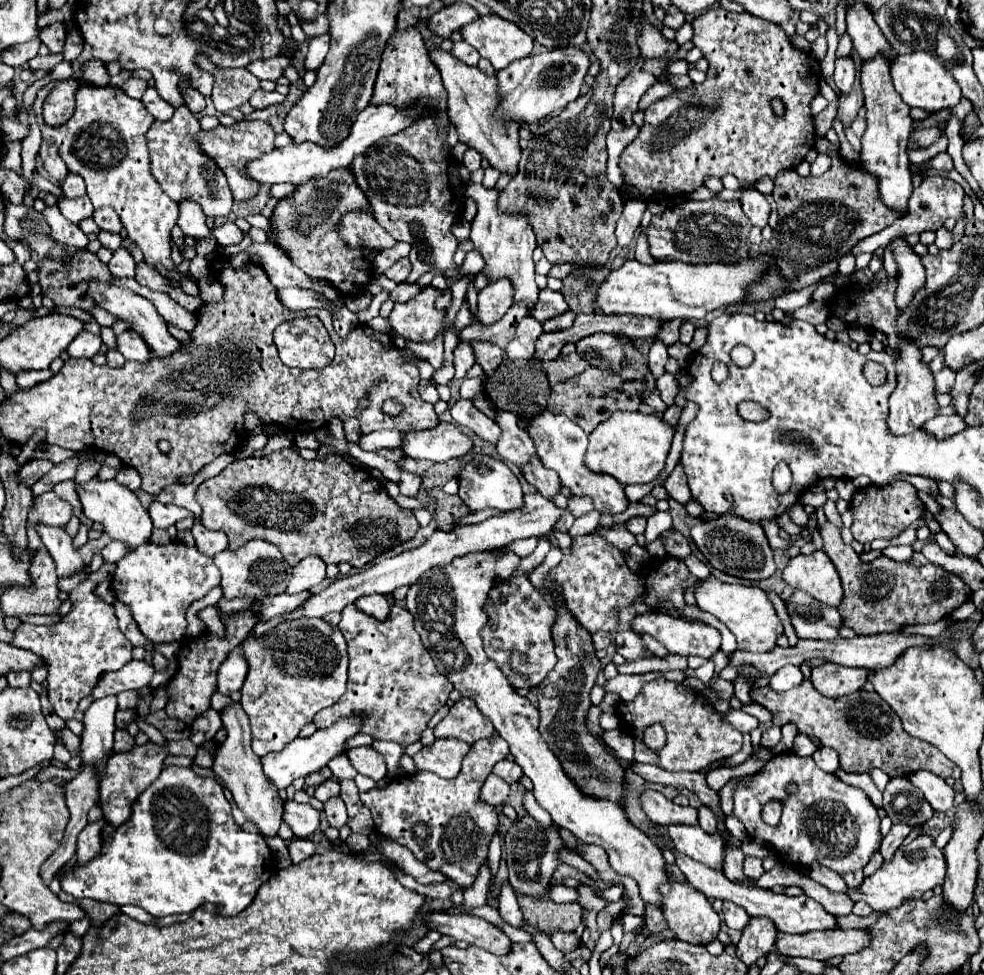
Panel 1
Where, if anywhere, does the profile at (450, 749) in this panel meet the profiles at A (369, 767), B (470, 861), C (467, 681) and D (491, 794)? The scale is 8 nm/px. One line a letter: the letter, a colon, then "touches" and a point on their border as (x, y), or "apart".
A: apart
B: touches (448, 778)
C: apart
D: apart

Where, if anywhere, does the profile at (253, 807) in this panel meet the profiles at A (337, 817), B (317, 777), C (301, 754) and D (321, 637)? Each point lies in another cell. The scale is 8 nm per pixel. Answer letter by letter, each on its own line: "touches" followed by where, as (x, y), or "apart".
A: apart
B: apart
C: touches (265, 775)
D: touches (249, 728)

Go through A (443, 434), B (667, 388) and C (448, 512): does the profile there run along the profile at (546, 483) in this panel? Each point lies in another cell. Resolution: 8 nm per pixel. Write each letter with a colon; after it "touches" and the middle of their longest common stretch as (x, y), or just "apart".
A: apart
B: apart
C: apart

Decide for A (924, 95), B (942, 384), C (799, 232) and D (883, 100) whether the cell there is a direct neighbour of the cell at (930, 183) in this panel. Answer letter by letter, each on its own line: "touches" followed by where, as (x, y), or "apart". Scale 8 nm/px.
A: apart
B: apart
C: touches (874, 233)
D: touches (908, 205)

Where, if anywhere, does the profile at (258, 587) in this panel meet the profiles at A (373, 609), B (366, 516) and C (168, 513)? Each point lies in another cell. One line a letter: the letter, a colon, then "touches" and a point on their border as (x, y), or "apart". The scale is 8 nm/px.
A: apart
B: touches (266, 541)
C: apart

